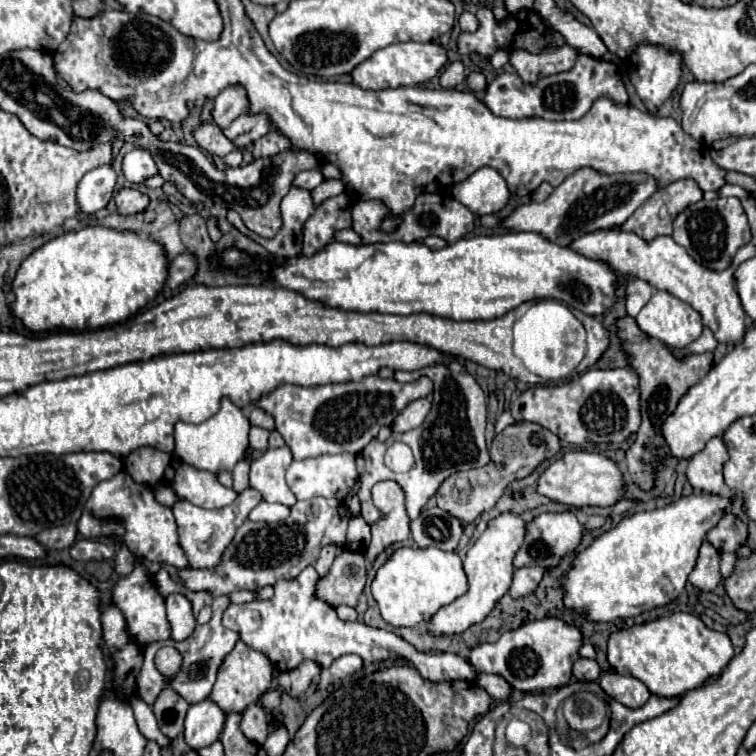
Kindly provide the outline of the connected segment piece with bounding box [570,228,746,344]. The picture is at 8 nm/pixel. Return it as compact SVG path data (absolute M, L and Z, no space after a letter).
M620 228L584 234L578 240L574 240L570 248L574 252L580 252L582 256L604 260L604 264L610 264L620 274L634 274L636 278L646 280L654 288L668 290L676 298L690 302L692 308L696 308L702 314L704 326L708 326L714 332L718 342L740 344L740 340L744 338L746 312L742 310L738 292L734 288L734 266L722 272L714 272L696 264L688 256L688 252L672 240L672 236L658 236L656 240L646 242L632 232L622 232Z

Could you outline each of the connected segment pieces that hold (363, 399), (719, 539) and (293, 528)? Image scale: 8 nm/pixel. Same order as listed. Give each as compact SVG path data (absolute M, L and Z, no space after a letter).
M366 376L358 382L326 384L326 386L292 386L282 384L274 392L256 402L262 410L274 416L276 430L290 446L294 460L304 460L320 454L358 454L370 440L376 438L380 426L390 426L396 414L418 398L432 392L432 380L422 376L412 384Z
M724 512L720 522L712 530L708 530L706 540L718 552L734 552L736 550L740 558L750 556L750 550L744 544L748 540L748 528L738 516L730 514L730 512Z
M310 498L304 502L296 502L292 506L292 514L278 524L246 520L236 530L236 536L224 552L220 566L212 570L186 568L178 572L178 578L186 584L188 590L208 590L212 592L212 596L230 594L234 590L254 590L262 586L272 586L280 578L296 578L304 570L304 566L314 564L324 544L344 546L346 528L348 516L344 502L332 498Z

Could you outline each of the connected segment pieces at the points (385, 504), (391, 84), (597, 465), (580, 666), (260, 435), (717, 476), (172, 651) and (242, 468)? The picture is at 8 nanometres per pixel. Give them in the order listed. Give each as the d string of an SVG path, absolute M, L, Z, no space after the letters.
M382 480L372 488L372 502L384 514L372 524L372 542L366 550L370 560L376 560L386 546L402 542L410 536L410 518L404 508L404 492L394 480Z
M398 42L376 50L364 64L358 64L350 76L352 82L364 90L384 90L400 86L418 86L434 78L446 66L446 50L432 42Z
M572 450L572 452L566 452L556 462L552 462L540 474L540 478L536 480L536 492L550 500L556 500L560 504L568 504L574 508L612 506L624 496L622 484L624 484L622 472L610 458L592 454L592 452L584 452L584 450Z
M578 658L574 668L572 668L574 676L578 680L598 680L600 676L600 666L596 660L588 660L588 658Z
M252 426L250 428L250 446L254 448L254 458L262 456L268 448L268 430L264 428L258 428L258 426Z
M712 438L702 452L690 458L686 478L698 492L718 494L724 486L722 464L728 460L728 450L722 438Z
M164 646L156 652L156 668L160 670L162 676L174 676L182 664L182 656L180 652L176 652L176 648L172 646Z
M240 460L238 464L236 464L236 468L232 470L232 480L234 480L234 490L236 492L242 492L244 488L248 488L250 484L248 484L248 472L250 472L250 464L246 462L246 460Z

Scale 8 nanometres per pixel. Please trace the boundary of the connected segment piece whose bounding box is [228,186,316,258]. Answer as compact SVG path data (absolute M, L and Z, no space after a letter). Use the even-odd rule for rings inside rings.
M292 186L290 192L284 196L280 202L280 212L282 212L282 226L280 232L276 232L274 238L262 238L256 236L252 230L248 230L240 218L238 212L228 212L228 220L232 226L236 226L242 234L252 238L254 242L262 244L270 254L282 258L282 256L296 256L302 252L302 228L308 216L314 212L314 204L310 198L310 192L304 188Z

